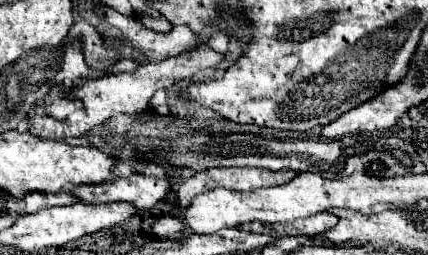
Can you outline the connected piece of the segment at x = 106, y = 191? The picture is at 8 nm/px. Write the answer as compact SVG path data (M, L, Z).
M131 174L129 178L105 180L99 184L87 184L75 188L73 194L83 202L101 204L101 202L129 202L139 210L151 210L167 198L171 192L171 180L167 178L147 178L141 174Z

